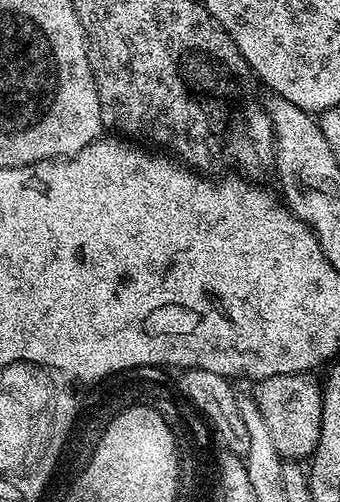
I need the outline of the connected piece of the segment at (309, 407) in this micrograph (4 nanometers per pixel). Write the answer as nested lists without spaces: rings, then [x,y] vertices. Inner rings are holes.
[[[308,373],[279,375],[266,377],[255,384],[254,398],[262,413],[262,421],[266,421],[266,426],[270,429],[274,449],[285,461],[300,461],[303,460],[303,455],[311,456],[320,440],[324,393],[321,384],[316,384],[312,377]]]

